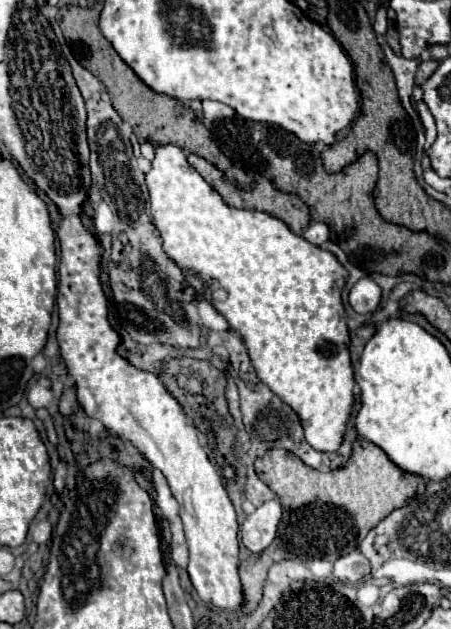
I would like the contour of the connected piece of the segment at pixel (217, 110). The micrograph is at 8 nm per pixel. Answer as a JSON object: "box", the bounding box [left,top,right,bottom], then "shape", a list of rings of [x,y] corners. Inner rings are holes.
{"box":[203,102,235,126],"shape":[[[203,102],[203,124],[209,126],[213,120],[219,118],[233,118],[235,110],[221,104],[221,102]]]}

